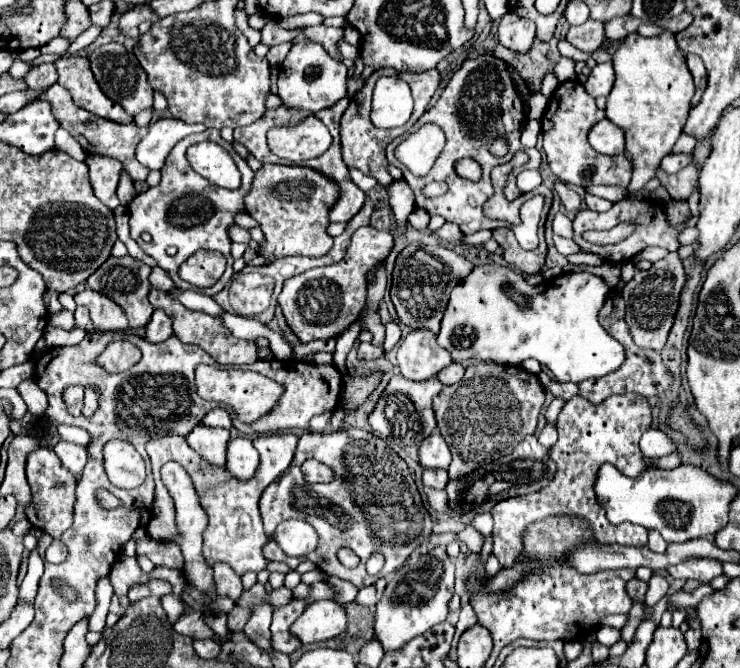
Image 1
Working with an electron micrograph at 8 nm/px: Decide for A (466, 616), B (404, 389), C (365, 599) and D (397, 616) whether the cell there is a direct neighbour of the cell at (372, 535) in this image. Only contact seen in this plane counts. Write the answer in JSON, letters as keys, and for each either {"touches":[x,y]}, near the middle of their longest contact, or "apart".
{"A":"apart","B":{"touches":[391,449]},"C":{"touches":[365,586]},"D":{"touches":[399,568]}}

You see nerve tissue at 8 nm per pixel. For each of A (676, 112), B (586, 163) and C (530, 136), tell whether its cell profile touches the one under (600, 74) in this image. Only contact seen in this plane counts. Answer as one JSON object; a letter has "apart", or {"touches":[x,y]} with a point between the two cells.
{"A":{"touches":[614,78]},"B":{"touches":[587,92]},"C":"apart"}

